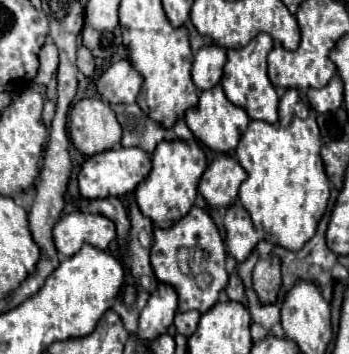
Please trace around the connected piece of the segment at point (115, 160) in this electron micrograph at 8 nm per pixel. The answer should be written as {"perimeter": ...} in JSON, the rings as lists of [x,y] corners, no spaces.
{"perimeter":[[[117,147],[105,153],[89,157],[79,171],[79,191],[85,199],[105,199],[105,197],[125,197],[135,191],[135,187],[149,175],[151,155],[137,147]]]}

